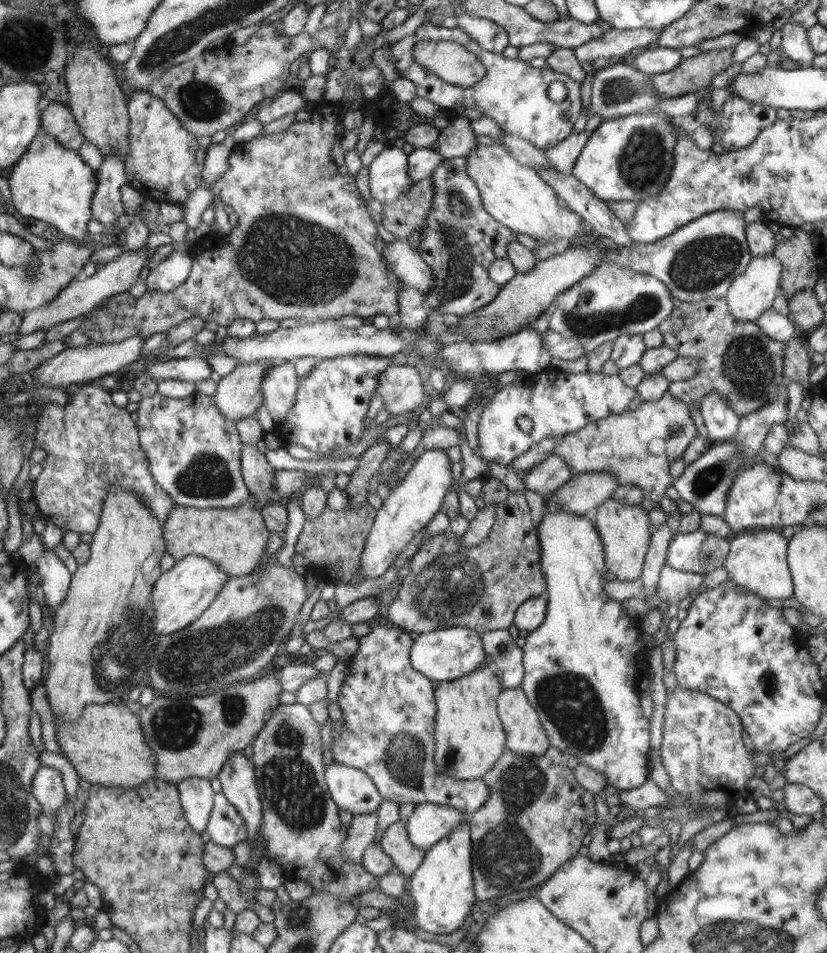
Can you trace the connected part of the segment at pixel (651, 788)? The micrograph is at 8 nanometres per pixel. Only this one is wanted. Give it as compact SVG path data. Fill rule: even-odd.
M650 779L646 780L642 786L632 790L624 790L617 796L620 797L623 804L631 806L633 814L641 813L649 807L671 806L669 793L656 786Z

